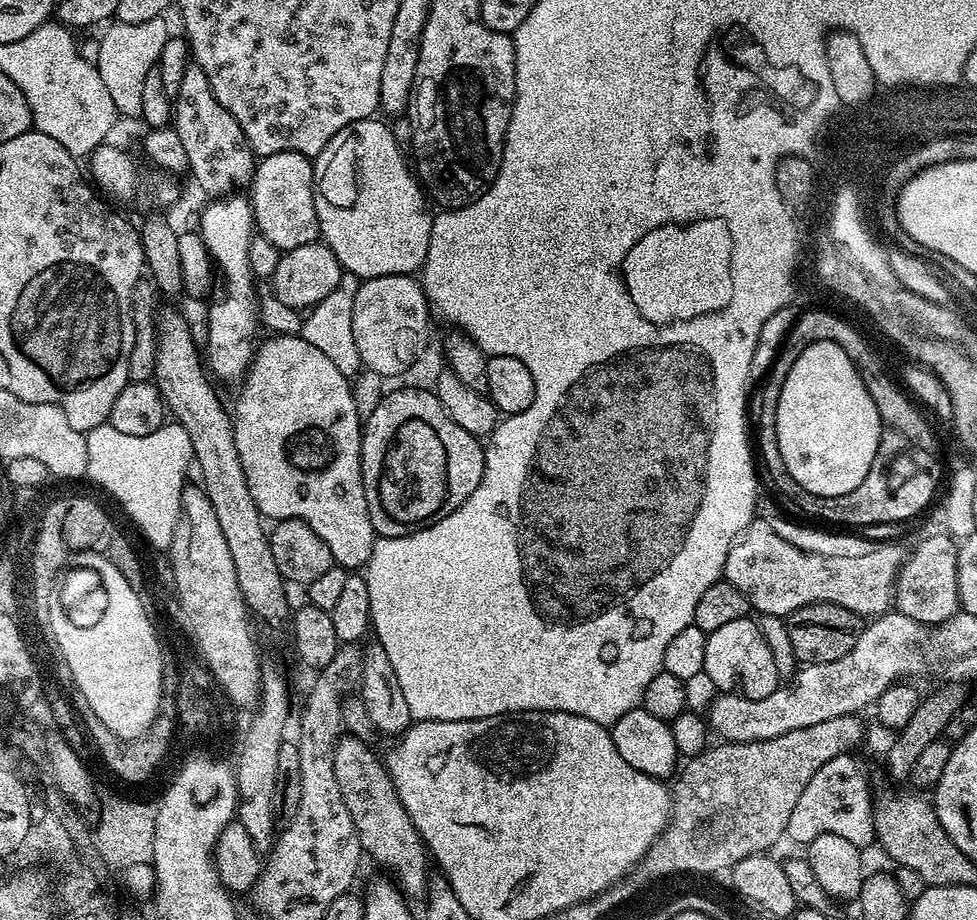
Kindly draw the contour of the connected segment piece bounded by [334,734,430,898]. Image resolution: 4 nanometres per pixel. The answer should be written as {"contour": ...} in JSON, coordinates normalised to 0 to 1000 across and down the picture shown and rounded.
{"contour":[[[359,798],[349,799],[344,805],[342,842],[346,845],[346,859],[350,859],[350,872],[354,872],[358,889],[362,889],[362,902],[368,912],[369,923],[376,929],[378,926],[391,942],[401,947],[400,955],[415,975],[433,975],[440,960],[440,935],[434,916],[424,893],[420,893],[394,832],[390,825],[388,828],[377,811]]]}

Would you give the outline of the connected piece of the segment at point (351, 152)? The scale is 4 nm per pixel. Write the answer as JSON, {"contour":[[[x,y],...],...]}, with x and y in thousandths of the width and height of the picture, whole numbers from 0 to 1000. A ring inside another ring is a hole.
{"contour":[[[378,128],[366,133],[358,133],[358,137],[346,141],[346,146],[342,146],[342,150],[338,150],[338,154],[334,154],[334,159],[328,164],[328,168],[322,171],[321,199],[323,202],[323,232],[328,242],[328,257],[331,264],[335,265],[336,271],[346,280],[349,292],[353,297],[361,296],[369,305],[387,302],[391,299],[426,298],[433,292],[436,272],[440,267],[440,250],[442,249],[444,235],[441,229],[438,232],[439,218],[436,216],[435,205],[424,190],[419,175],[418,178],[414,175],[414,170],[415,166],[407,159],[400,138],[396,134],[392,135],[389,128]]]}

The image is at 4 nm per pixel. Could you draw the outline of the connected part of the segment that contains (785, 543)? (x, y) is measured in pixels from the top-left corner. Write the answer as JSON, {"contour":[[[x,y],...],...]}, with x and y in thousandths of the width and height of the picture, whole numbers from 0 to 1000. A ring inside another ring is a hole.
{"contour":[[[771,564],[765,576],[758,578],[757,585],[747,593],[747,602],[743,602],[740,624],[740,629],[746,630],[751,637],[755,637],[755,641],[759,641],[759,646],[764,646],[767,658],[775,666],[783,670],[801,670],[806,672],[811,665],[830,657],[854,655],[865,660],[866,663],[876,665],[880,671],[896,672],[905,668],[906,665],[914,660],[917,626],[921,623],[921,616],[924,615],[927,608],[927,596],[924,596],[924,590],[917,587],[886,587],[880,580],[872,580],[875,583],[851,583],[847,578],[834,578],[831,574],[814,574],[811,570],[789,570],[786,565],[778,564]]]}

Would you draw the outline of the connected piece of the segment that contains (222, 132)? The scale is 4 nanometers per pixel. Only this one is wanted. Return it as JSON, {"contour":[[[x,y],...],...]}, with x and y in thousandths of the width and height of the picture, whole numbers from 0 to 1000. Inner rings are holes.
{"contour":[[[199,67],[190,72],[190,82],[186,84],[186,91],[178,105],[178,138],[190,163],[192,187],[213,215],[235,213],[257,201],[264,171],[252,154],[248,137],[240,133],[240,124],[235,124],[235,120],[231,120],[231,115],[219,107],[219,98],[215,98],[211,80],[207,80]]]}

